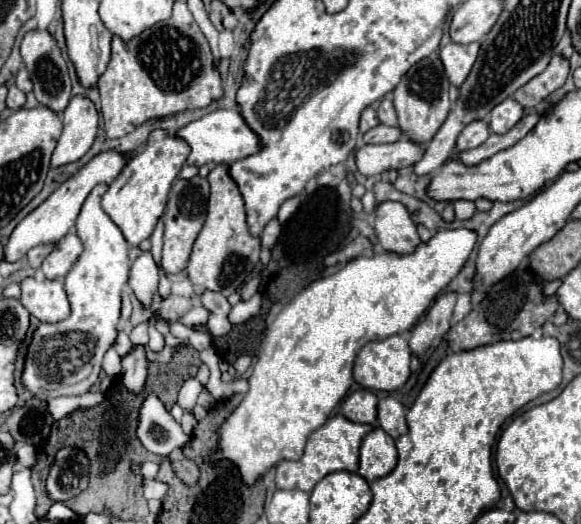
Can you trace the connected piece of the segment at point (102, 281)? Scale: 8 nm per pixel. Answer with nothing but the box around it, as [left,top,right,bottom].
[21,184,131,398]

